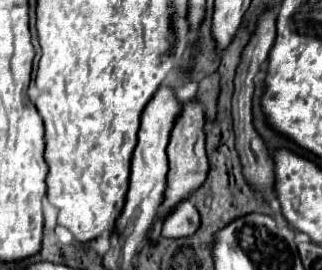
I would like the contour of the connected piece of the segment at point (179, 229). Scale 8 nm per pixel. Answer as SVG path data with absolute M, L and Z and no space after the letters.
M191 198L181 200L163 220L163 236L165 238L181 238L193 234L199 228L199 212Z

